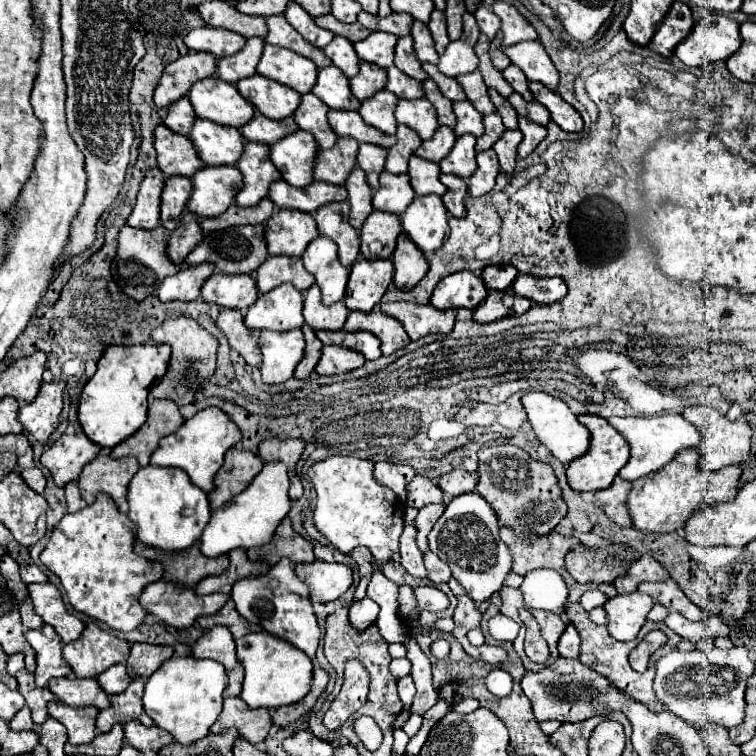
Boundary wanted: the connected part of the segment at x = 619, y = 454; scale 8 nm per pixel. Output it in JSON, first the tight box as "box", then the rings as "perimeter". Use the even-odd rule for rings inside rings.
{"box":[567,414,629,492],"perimeter":[[[581,414],[581,416],[577,416],[577,420],[589,430],[589,434],[591,434],[591,446],[589,446],[589,450],[581,458],[575,458],[567,466],[567,482],[577,492],[603,490],[603,488],[611,486],[611,482],[617,476],[617,472],[621,470],[621,466],[629,460],[629,446],[625,442],[625,438],[613,426],[609,426],[609,422],[603,420],[601,416]]]}

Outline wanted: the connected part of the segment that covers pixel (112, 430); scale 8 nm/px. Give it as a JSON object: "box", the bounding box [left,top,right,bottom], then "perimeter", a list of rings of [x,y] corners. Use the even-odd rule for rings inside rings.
{"box":[79,344,171,446],"perimeter":[[[167,344],[111,346],[97,362],[97,372],[87,380],[79,398],[79,424],[89,440],[99,446],[117,446],[147,420],[147,400],[151,386],[167,372],[171,348]]]}

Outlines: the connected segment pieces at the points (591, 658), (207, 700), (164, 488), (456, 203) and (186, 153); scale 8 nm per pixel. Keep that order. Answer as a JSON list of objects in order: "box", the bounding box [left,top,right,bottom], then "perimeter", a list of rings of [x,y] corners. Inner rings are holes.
[{"box":[567,606,682,712],"perimeter":[[[569,606],[569,608],[567,608],[567,616],[569,616],[569,620],[573,622],[573,626],[577,628],[579,636],[581,636],[581,652],[579,652],[577,660],[583,662],[585,666],[591,666],[595,672],[603,674],[603,676],[605,676],[605,678],[607,678],[617,690],[621,690],[623,694],[627,694],[627,696],[633,698],[635,702],[643,702],[643,704],[647,704],[647,708],[649,708],[651,712],[663,712],[663,704],[657,700],[655,690],[653,690],[655,665],[662,656],[677,649],[678,644],[682,640],[681,636],[674,633],[666,626],[666,624],[663,624],[663,622],[661,622],[661,624],[659,624],[659,622],[657,622],[657,624],[647,622],[647,624],[641,628],[637,640],[633,640],[633,642],[617,642],[615,638],[609,636],[607,626],[597,626],[597,624],[593,624],[593,622],[589,620],[589,614],[587,614],[581,606]],[[651,630],[663,631],[667,636],[667,642],[651,656],[648,669],[644,673],[635,672],[635,670],[631,670],[631,666],[629,666],[629,662],[627,662],[627,656],[629,656],[629,652],[631,652],[631,650],[633,650],[633,648],[645,638],[645,634],[651,632]]]},{"box":[143,656,227,744],"perimeter":[[[193,656],[169,658],[149,676],[143,694],[147,716],[163,730],[173,734],[179,744],[191,744],[209,734],[209,728],[221,714],[223,690],[227,688],[225,668],[215,660],[197,660]]]},{"box":[129,466,211,552],"perimeter":[[[145,466],[141,468],[131,484],[129,484],[129,518],[135,522],[137,538],[149,546],[181,552],[193,546],[195,540],[201,538],[205,524],[209,522],[211,510],[209,500],[203,490],[199,490],[193,482],[189,482],[183,470],[175,470],[169,466]]]},{"box":[439,174,467,218],"perimeter":[[[441,174],[439,180],[447,186],[447,192],[443,196],[445,208],[455,216],[463,218],[465,216],[465,196],[467,196],[467,182],[459,176],[453,174]]]},{"box":[155,126,203,176],"perimeter":[[[157,126],[155,130],[155,150],[157,162],[165,176],[193,176],[199,168],[203,168],[203,160],[199,158],[193,142],[187,136],[181,136],[167,126]]]}]

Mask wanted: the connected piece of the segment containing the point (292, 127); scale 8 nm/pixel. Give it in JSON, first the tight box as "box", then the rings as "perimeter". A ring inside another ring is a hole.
{"box":[241,114,297,144],"perimeter":[[[257,114],[255,118],[251,118],[243,128],[241,134],[245,136],[245,140],[249,142],[263,142],[263,144],[275,144],[277,140],[281,140],[283,136],[289,136],[291,132],[297,132],[297,124],[293,118],[285,118],[285,120],[271,120],[267,116]]]}

